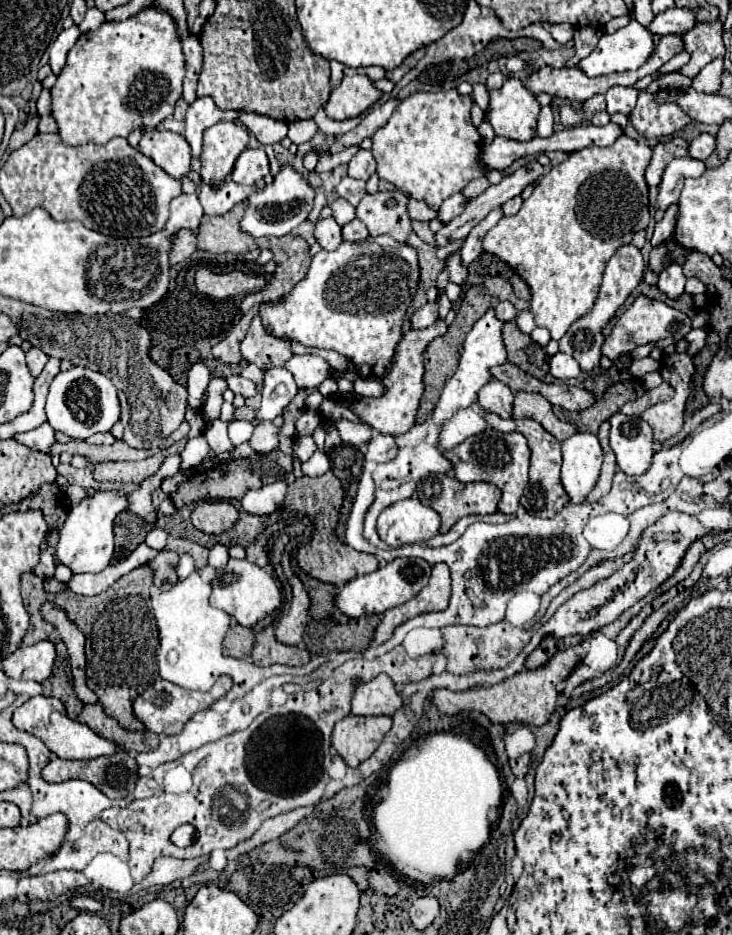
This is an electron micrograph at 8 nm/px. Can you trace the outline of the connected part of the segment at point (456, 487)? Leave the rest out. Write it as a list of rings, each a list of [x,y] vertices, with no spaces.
[[[429,474],[417,488],[417,496],[419,500],[437,510],[441,514],[441,534],[449,532],[451,526],[463,518],[463,516],[469,516],[469,514],[493,514],[497,512],[497,504],[501,500],[501,492],[495,484],[489,484],[489,482],[473,482],[473,484],[463,484],[447,474]]]

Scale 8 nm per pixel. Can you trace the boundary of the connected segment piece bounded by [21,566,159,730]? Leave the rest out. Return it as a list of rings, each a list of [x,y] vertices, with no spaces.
[[[139,566],[135,570],[131,570],[129,574],[125,574],[123,578],[119,578],[119,582],[115,582],[109,590],[97,594],[97,596],[79,596],[75,592],[71,592],[69,588],[57,592],[57,594],[49,594],[43,590],[43,578],[35,576],[33,572],[25,572],[21,576],[21,596],[23,596],[23,604],[27,608],[27,612],[31,614],[31,626],[23,638],[23,644],[37,644],[41,642],[41,636],[47,636],[47,622],[43,620],[41,612],[37,608],[31,608],[31,604],[41,604],[41,602],[55,602],[59,608],[63,608],[65,612],[69,612],[69,618],[73,622],[77,622],[77,626],[83,630],[85,638],[87,638],[87,686],[99,696],[99,702],[103,704],[105,712],[109,716],[113,716],[123,728],[127,730],[145,730],[143,722],[135,718],[133,714],[133,700],[139,694],[137,684],[153,684],[159,678],[159,670],[157,670],[157,650],[159,650],[159,632],[155,626],[155,618],[151,612],[151,596],[149,596],[149,588],[153,584],[153,576],[151,570],[145,566]]]

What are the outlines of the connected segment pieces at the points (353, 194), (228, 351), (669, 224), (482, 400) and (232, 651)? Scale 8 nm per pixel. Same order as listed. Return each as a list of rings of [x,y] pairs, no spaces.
[[[345,176],[345,178],[337,184],[337,194],[339,194],[341,198],[345,198],[347,202],[351,202],[353,206],[357,206],[359,200],[367,194],[365,182],[363,182],[363,180],[355,180],[355,178]]]
[[[253,306],[245,315],[242,316],[241,322],[227,334],[225,340],[221,340],[217,346],[213,346],[213,356],[227,362],[227,364],[239,364],[241,362],[241,350],[239,344],[243,336],[247,334],[247,326],[251,318],[257,314],[257,306]]]
[[[673,204],[673,206],[669,206],[665,210],[663,220],[657,222],[657,226],[655,226],[655,232],[653,232],[653,238],[651,238],[651,246],[657,246],[657,244],[665,242],[665,238],[669,238],[673,234],[675,222],[677,222],[677,210],[679,210],[677,204]]]
[[[491,380],[479,392],[479,404],[483,410],[493,412],[501,418],[511,418],[513,414],[513,392],[499,380]]]
[[[233,624],[223,642],[223,654],[233,658],[247,658],[251,654],[255,642],[255,632],[251,628],[243,628],[241,624]]]

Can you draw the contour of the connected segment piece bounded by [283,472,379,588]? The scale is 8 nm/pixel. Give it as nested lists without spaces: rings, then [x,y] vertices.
[[[327,472],[317,478],[301,476],[297,482],[287,486],[287,496],[283,502],[283,508],[287,512],[307,514],[311,518],[311,522],[315,522],[315,534],[313,534],[311,542],[299,550],[299,566],[309,576],[313,576],[321,582],[335,584],[337,588],[343,588],[343,584],[347,584],[355,576],[375,572],[379,568],[379,562],[375,556],[365,554],[365,552],[357,552],[353,548],[347,548],[345,544],[335,544],[337,542],[335,526],[337,526],[341,504],[343,504],[343,488],[341,488],[341,480],[337,482],[333,472]]]

